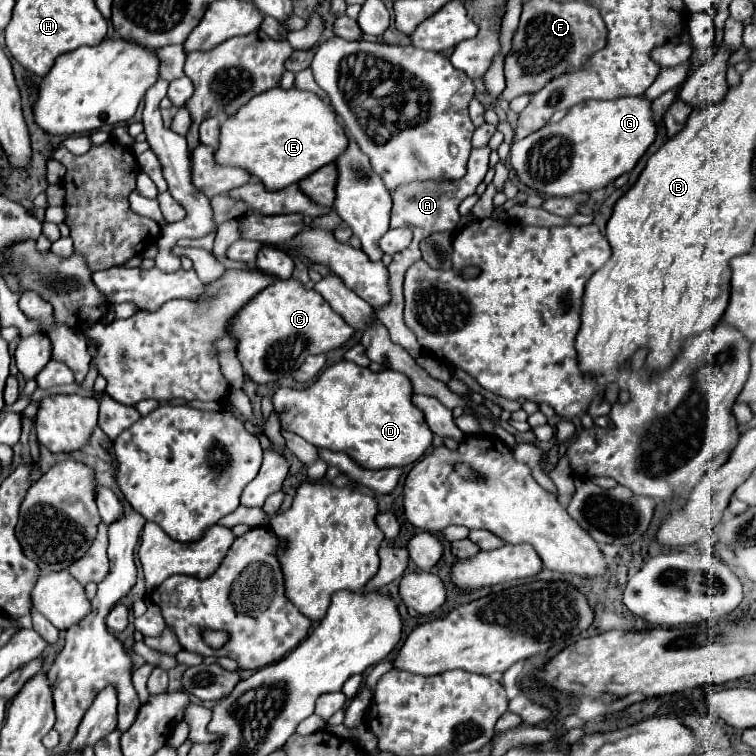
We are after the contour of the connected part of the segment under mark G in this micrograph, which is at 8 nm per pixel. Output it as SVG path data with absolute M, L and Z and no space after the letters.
M643 95L619 97L613 101L585 101L581 105L571 107L569 113L559 123L555 125L549 123L537 133L531 133L529 137L515 141L511 145L509 165L517 173L517 179L529 189L537 191L539 195L569 197L579 191L591 193L591 191L607 187L619 175L629 173L637 165L641 155L647 151L647 147L655 141L655 133L657 133L657 127L653 123L651 101L647 101Z

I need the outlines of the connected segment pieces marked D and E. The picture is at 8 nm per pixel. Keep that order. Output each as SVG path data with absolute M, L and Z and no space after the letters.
M339 361L327 367L307 387L279 387L271 401L281 427L297 433L315 447L341 451L365 469L405 467L421 459L431 445L431 429L411 403L413 387L403 373L371 371L357 363Z
M269 89L257 97L253 97L247 105L239 109L237 115L229 117L221 125L221 143L217 147L217 163L227 163L235 167L247 169L255 179L259 179L267 189L283 189L301 179L309 177L323 165L333 163L349 145L349 137L345 129L337 121L335 111L329 103L321 101L315 93L301 89Z

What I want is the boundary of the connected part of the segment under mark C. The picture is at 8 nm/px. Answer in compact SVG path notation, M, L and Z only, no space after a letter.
M275 281L247 301L227 325L227 337L237 341L237 357L245 375L259 385L291 377L305 357L341 347L355 333L339 313L315 291L307 291L299 281Z

